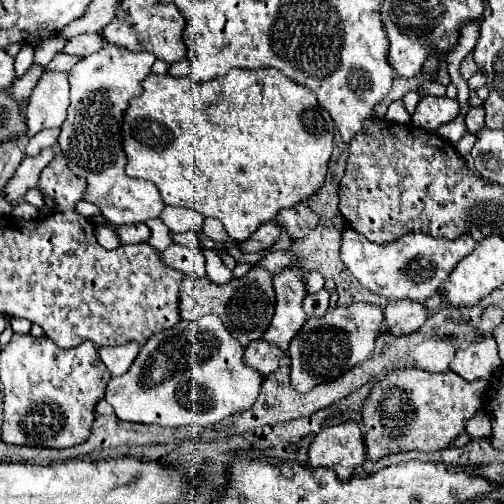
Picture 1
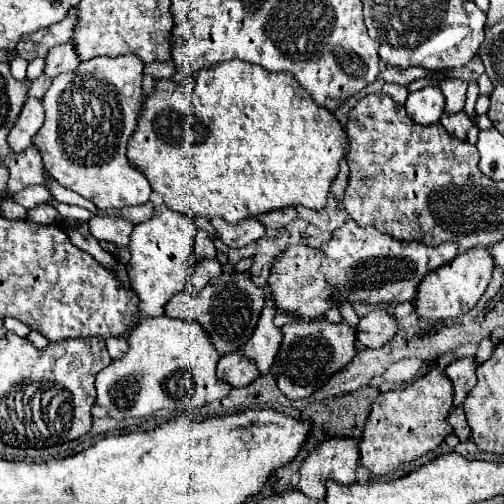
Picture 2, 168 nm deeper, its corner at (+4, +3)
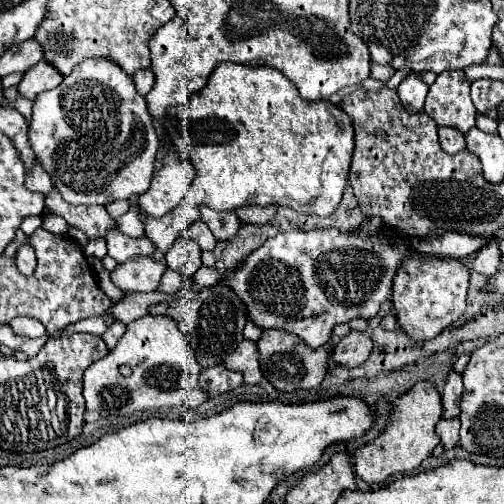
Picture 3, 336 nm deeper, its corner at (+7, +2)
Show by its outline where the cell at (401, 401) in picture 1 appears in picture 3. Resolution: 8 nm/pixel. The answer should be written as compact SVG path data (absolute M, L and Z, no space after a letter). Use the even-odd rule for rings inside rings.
M420 381L412 391L400 395L394 401L394 413L390 425L370 443L358 447L354 453L354 473L358 479L364 479L368 485L384 483L394 473L414 471L420 463L432 455L434 447L440 443L434 427L442 417L442 401L432 383Z

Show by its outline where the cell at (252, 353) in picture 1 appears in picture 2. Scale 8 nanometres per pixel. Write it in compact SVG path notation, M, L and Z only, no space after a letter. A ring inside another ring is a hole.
M239 350L239 352L229 352L219 360L217 376L225 382L231 382L231 386L235 388L241 388L259 378L259 370L251 364L251 360L243 360L243 352Z

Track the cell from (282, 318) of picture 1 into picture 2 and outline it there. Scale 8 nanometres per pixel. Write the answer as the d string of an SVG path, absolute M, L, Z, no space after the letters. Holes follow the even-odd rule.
M267 300L265 310L261 312L259 324L257 324L251 340L243 348L243 354L257 364L261 374L267 374L271 370L275 354L279 352L279 344L283 342L283 332L273 324L275 316L277 316L275 304L271 304L271 300Z

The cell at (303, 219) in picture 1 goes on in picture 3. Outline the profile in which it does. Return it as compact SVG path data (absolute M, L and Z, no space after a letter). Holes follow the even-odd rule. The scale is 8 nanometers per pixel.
M256 205L256 207L244 207L244 209L236 211L240 221L254 223L254 225L268 223L274 217L274 213L276 213L276 207L272 207L272 205L266 205L266 207L260 207L260 205Z

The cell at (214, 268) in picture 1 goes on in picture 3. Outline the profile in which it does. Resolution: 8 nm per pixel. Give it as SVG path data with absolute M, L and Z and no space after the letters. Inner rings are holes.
M166 269L164 271L164 277L160 279L160 293L166 293L166 295L174 295L174 293L178 293L182 287L186 285L186 279L178 273L178 271L174 271L174 269Z

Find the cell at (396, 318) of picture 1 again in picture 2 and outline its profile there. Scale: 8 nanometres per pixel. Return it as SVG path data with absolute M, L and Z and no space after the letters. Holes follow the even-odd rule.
M377 308L363 316L357 326L357 340L361 346L379 348L387 344L399 330L399 324L393 314L389 314L385 308Z

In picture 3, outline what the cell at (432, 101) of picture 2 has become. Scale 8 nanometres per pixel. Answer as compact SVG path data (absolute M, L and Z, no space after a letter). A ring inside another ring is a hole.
M410 73L408 77L402 79L402 83L398 85L396 91L398 91L398 97L400 97L400 101L408 113L416 113L416 111L424 109L428 85L420 79L420 75Z

